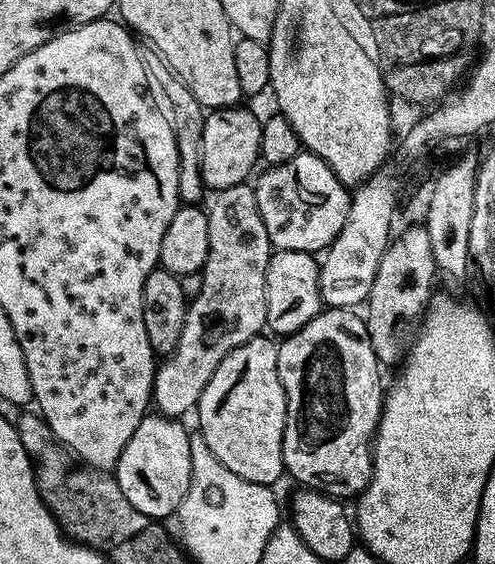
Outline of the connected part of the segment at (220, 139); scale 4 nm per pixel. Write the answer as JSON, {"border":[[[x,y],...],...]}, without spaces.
{"border":[[[242,107],[215,109],[205,113],[203,127],[203,143],[201,144],[201,177],[204,188],[209,191],[244,185],[250,180],[249,172],[256,167],[261,157],[261,123],[262,118],[256,117],[249,109]]]}

